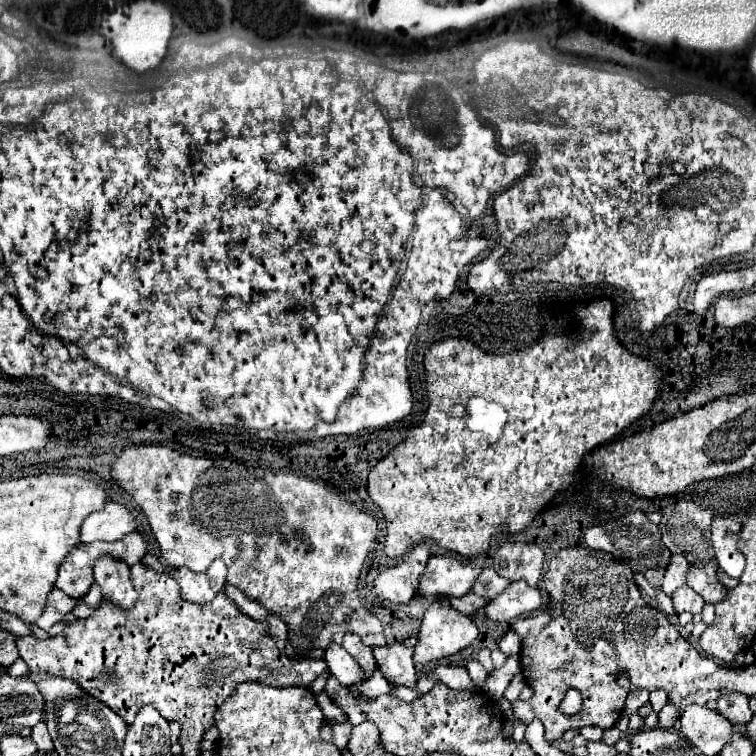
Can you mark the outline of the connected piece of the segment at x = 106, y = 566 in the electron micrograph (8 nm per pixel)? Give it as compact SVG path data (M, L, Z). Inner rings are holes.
M107 554L93 566L93 578L101 588L101 594L119 608L131 608L137 602L137 592L131 584L129 574L131 572L125 562L111 560Z

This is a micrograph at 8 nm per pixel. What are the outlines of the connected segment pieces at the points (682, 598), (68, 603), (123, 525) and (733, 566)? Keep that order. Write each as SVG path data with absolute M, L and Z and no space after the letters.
M683 586L679 588L675 594L673 594L673 604L677 608L677 612L693 612L693 614L701 614L703 606L705 606L705 600L689 586Z
M53 588L51 594L47 594L47 602L43 608L43 614L37 618L37 626L43 630L49 630L53 624L57 624L67 612L73 610L73 606L77 604L77 600L69 598L67 594L63 594L63 590Z
M107 502L103 510L93 512L83 520L81 542L83 544L97 540L115 542L133 530L135 530L135 518L129 514L129 510L119 502Z
M715 518L711 524L711 532L713 532L713 550L721 570L727 576L739 578L745 568L745 558L743 554L739 554L737 548L741 524L729 518Z

